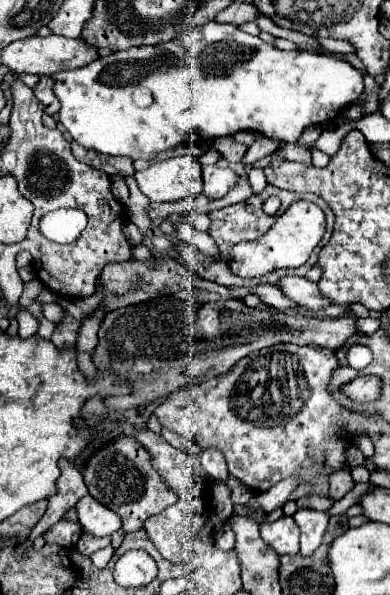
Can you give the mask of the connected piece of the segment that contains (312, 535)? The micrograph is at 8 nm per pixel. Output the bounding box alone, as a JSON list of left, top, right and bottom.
[293,508,329,556]

